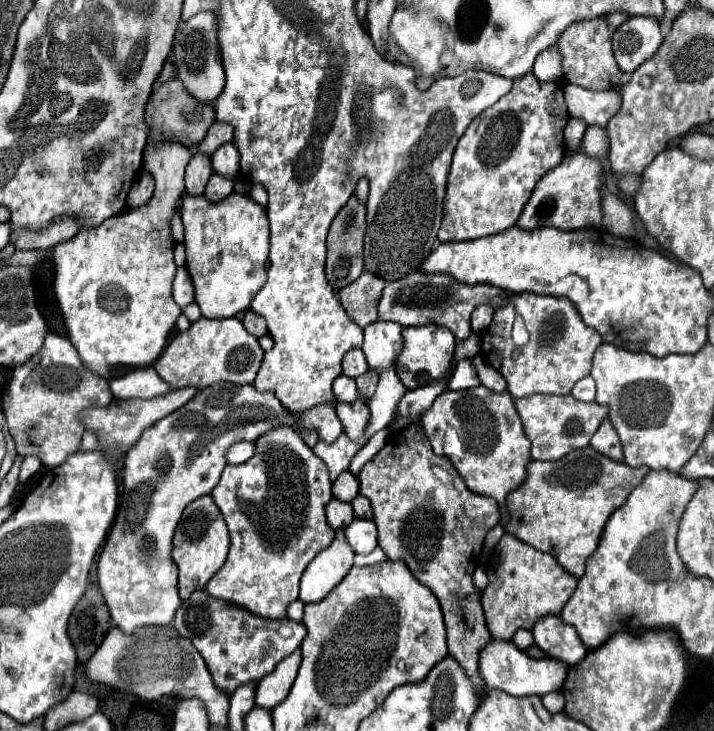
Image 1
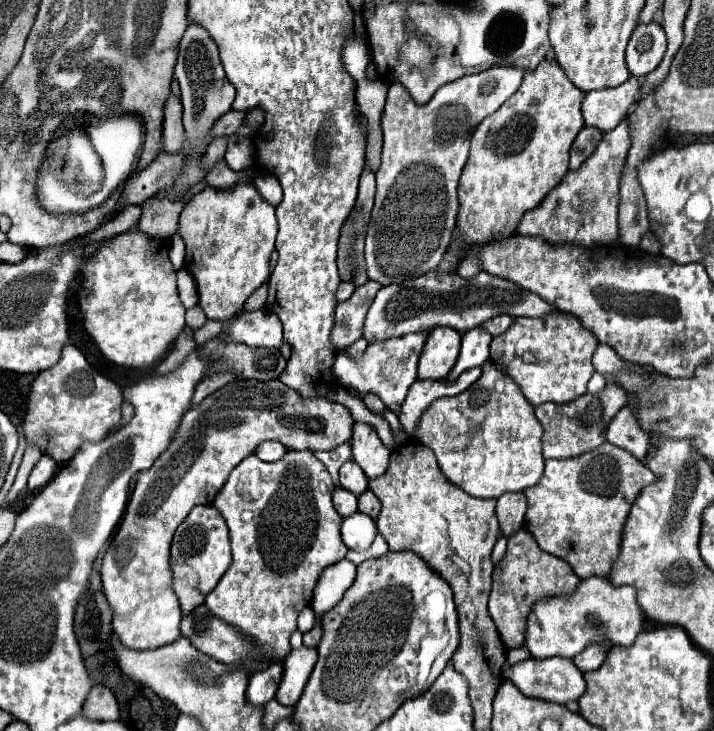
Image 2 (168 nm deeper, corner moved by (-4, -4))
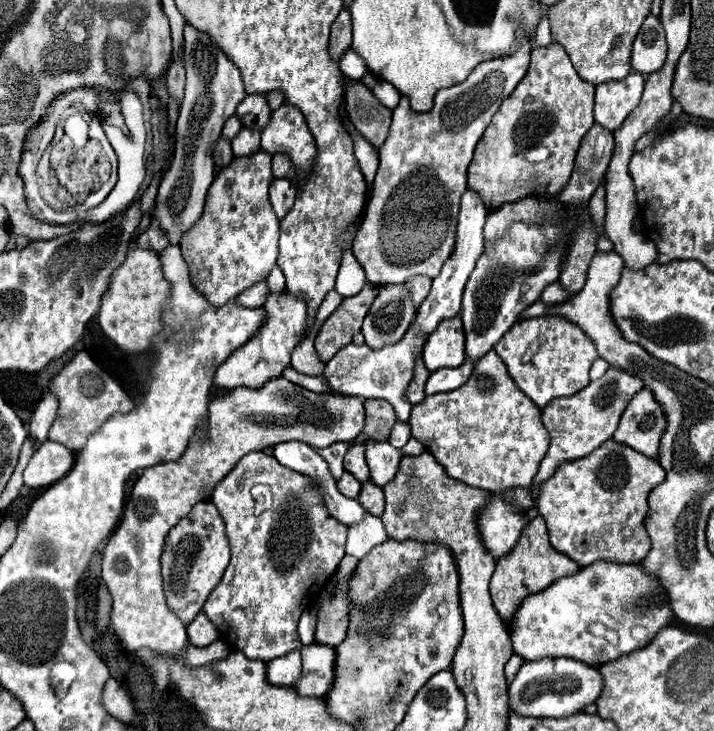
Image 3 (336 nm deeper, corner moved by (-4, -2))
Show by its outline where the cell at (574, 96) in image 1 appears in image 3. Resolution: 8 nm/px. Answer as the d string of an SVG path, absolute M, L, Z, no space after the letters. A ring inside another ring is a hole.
M632 71L626 79L608 81L596 87L594 119L602 127L614 131L622 125L628 113L638 105L644 89L644 75Z

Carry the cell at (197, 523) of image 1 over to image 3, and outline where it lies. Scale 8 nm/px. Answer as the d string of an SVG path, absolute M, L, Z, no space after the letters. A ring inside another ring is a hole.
M210 501L196 503L190 515L180 519L180 523L170 529L162 553L164 595L170 609L180 617L184 625L188 625L198 615L206 597L222 579L228 561L230 561L230 545L218 509Z

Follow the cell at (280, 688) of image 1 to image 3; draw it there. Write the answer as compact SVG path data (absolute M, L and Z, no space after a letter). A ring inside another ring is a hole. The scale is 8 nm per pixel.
M304 645L300 649L302 655L302 675L294 683L298 695L304 697L322 697L334 679L332 663L334 663L334 649L328 645Z

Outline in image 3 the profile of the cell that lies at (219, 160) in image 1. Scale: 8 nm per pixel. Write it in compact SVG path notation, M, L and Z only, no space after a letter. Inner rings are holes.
M244 127L236 135L236 139L232 139L232 151L234 151L234 157L248 157L260 151L260 131L252 131Z

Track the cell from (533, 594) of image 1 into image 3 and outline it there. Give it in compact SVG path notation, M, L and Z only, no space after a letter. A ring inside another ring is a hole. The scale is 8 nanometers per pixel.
M536 517L532 519L524 529L522 535L518 539L518 543L514 545L514 549L504 555L502 559L498 559L496 563L496 571L492 575L490 581L490 595L492 595L492 603L500 615L500 619L504 623L510 623L512 617L516 615L520 603L538 591L544 591L548 585L552 585L554 581L574 575L580 569L580 565L576 565L570 557L558 553L550 541L548 541L548 531L546 531L546 523Z

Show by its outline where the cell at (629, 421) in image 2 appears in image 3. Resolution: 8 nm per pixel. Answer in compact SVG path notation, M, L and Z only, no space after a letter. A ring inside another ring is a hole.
M642 389L632 397L626 411L622 413L612 439L636 449L646 457L656 457L664 427L666 419L660 405L654 401L648 389Z

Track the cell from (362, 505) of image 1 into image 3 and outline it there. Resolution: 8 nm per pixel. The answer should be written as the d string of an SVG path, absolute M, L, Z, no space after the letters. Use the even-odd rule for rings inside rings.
M366 481L362 485L362 491L360 491L360 497L358 497L360 505L370 513L370 515L382 515L384 511L384 493L382 493L382 487L374 485L372 481Z

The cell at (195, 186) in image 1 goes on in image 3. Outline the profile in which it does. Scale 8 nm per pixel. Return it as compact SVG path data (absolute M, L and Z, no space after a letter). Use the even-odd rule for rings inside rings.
M232 115L226 123L224 123L224 129L222 129L222 137L224 139L228 139L228 141L232 141L236 135L238 135L238 131L242 129L242 125L240 125L240 119L236 117L236 115Z

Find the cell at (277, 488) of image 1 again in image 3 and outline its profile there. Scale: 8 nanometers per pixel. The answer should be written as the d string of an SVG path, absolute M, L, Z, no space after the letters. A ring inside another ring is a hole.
M262 451L248 453L238 461L238 465L216 485L212 493L212 503L226 523L232 559L224 577L208 595L202 611L218 627L220 639L228 647L242 651L248 659L260 659L268 663L276 657L300 649L302 643L296 631L300 613L304 611L304 607L312 607L318 603L322 589L330 581L330 575L336 571L340 559L344 557L348 529L342 523L336 523L332 515L328 515L324 497L312 477L280 465L272 455ZM256 483L270 485L274 495L282 495L282 503L276 509L268 509L256 515L254 499L250 495L250 489Z

